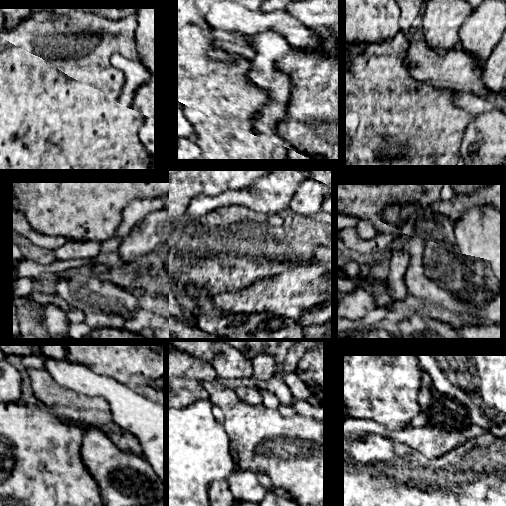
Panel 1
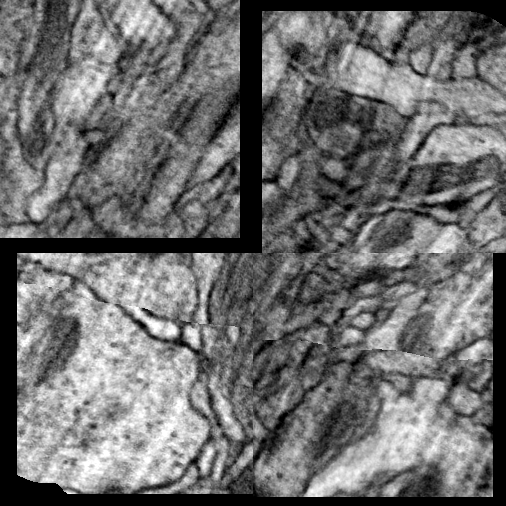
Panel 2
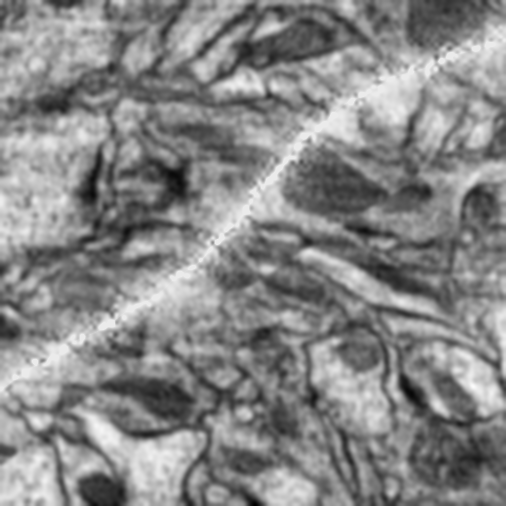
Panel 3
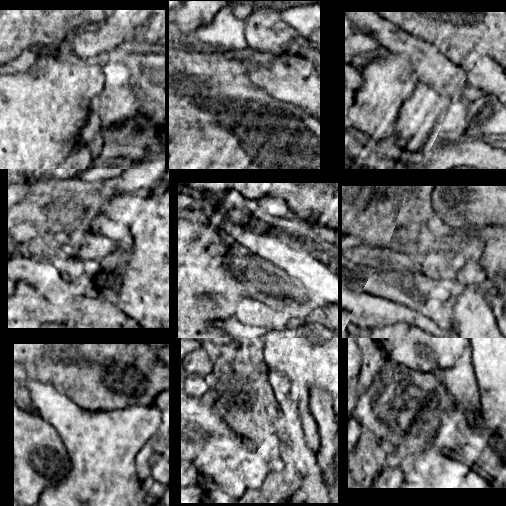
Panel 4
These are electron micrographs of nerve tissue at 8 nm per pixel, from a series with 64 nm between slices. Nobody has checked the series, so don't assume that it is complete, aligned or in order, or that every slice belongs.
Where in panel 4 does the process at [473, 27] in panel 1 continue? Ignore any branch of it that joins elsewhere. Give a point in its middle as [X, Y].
[416, 119]

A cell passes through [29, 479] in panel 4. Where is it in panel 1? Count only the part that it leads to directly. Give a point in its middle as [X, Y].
[125, 480]

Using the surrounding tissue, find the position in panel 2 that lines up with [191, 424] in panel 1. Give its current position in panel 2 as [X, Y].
[391, 405]

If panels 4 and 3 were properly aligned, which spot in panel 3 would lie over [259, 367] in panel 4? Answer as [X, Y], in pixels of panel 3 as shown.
[305, 392]

